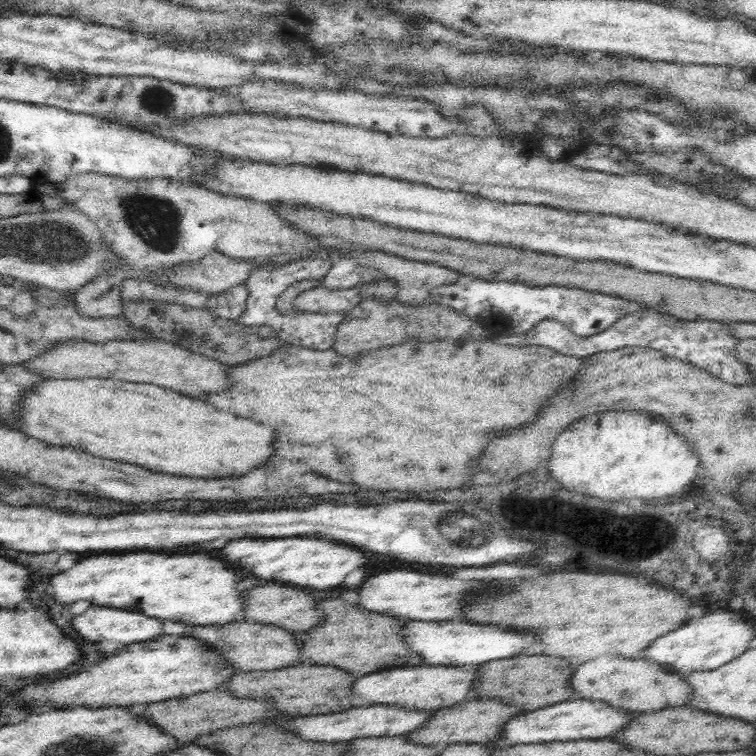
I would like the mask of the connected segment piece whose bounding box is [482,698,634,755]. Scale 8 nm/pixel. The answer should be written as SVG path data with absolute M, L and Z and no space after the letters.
M570 698L558 704L537 708L533 711L523 711L521 714L512 716L500 727L495 741L482 745L492 755L500 749L514 745L568 742L568 740L586 740L586 738L596 740L596 738L604 738L616 732L618 728L622 728L630 720L630 716L634 714L618 712L611 706L604 706L602 702L586 702L586 700Z

